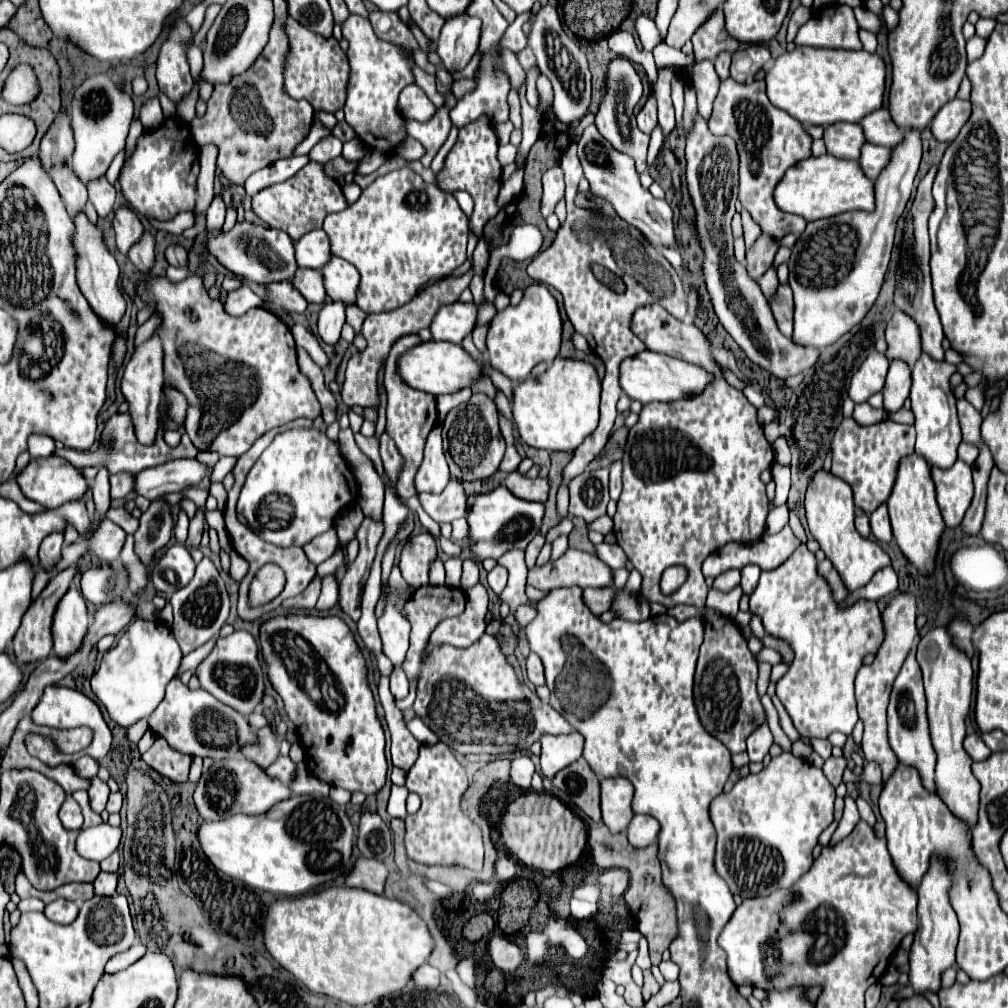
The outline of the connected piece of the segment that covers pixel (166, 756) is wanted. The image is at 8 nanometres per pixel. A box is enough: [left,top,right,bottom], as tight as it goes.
[141,738,191,784]

